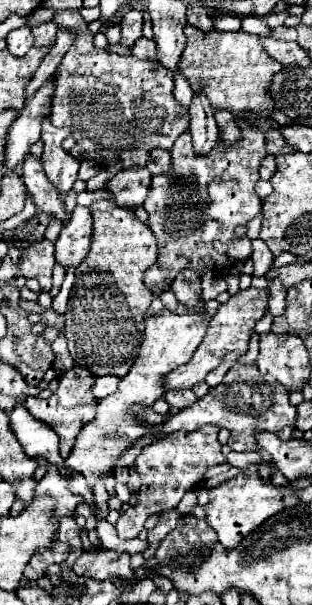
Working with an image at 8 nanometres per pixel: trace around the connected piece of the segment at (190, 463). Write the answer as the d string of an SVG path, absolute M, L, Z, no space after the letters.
M203 427L197 431L179 431L171 433L153 445L145 447L141 455L137 457L135 465L139 475L143 477L143 485L137 497L137 505L133 509L127 509L121 513L117 525L115 525L117 535L121 539L135 539L143 531L143 523L151 515L165 513L169 509L175 509L177 503L183 499L187 491L191 491L205 475L205 471L213 465L225 463L225 455L221 453L221 445L217 441L219 429L215 427Z

